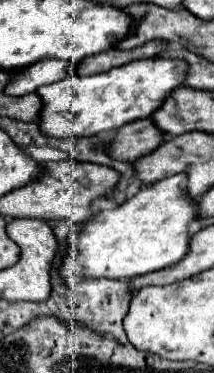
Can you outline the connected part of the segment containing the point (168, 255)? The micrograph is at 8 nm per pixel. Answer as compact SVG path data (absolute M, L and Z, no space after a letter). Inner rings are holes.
M173 175L167 177L155 185L141 187L137 195L127 199L123 205L119 205L113 211L101 211L99 215L91 217L81 231L69 237L71 245L69 251L63 257L63 263L59 267L59 275L65 279L67 287L75 289L81 285L83 279L131 279L137 275L145 275L151 271L159 271L163 267L175 265L181 261L189 251L189 223L197 219L197 207L191 203L189 195L181 189L185 175Z

